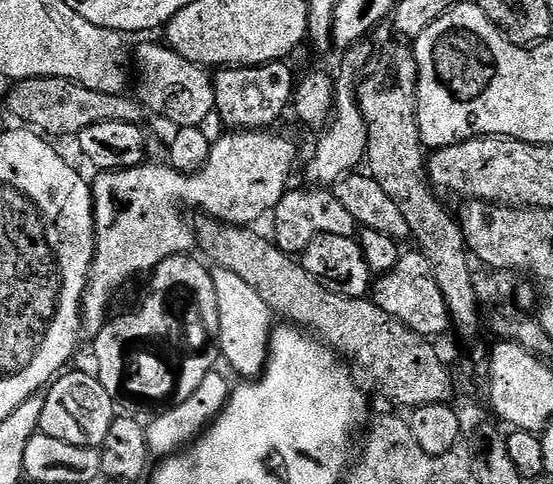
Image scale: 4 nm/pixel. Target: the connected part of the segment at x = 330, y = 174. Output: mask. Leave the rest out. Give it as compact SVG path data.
M367 43L352 45L343 57L343 70L337 73L335 83L335 111L325 128L318 134L319 142L315 145L315 158L307 165L308 182L318 183L323 187L334 186L336 181L354 173L364 164L367 156L367 128L361 115L357 82L361 74L373 60L373 49Z

